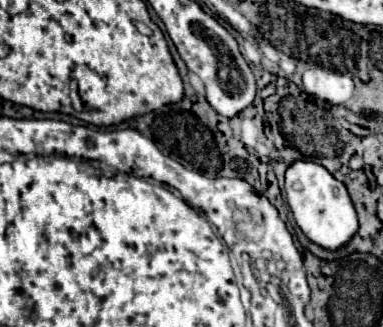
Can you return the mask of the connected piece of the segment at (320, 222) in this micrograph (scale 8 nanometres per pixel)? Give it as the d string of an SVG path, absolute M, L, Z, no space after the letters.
M295 160L285 172L285 192L297 226L311 242L327 250L337 250L355 236L359 224L347 188L321 164L311 160Z

